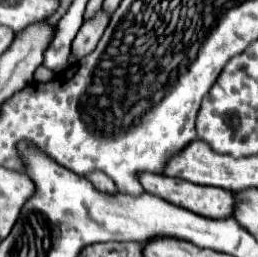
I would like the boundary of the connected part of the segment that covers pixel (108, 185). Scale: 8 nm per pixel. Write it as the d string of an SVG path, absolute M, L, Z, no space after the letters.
M92 172L90 176L88 176L88 180L94 184L94 188L98 188L100 192L104 192L104 194L116 194L116 186L114 186L114 182L106 176L106 174L102 174L102 172Z

